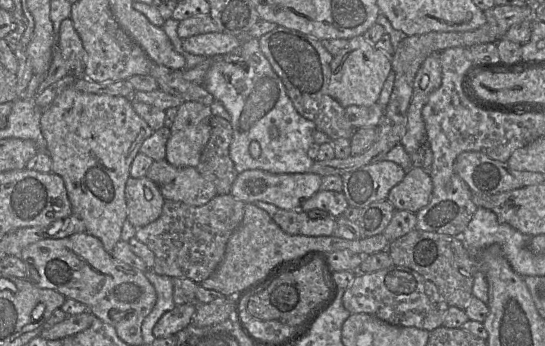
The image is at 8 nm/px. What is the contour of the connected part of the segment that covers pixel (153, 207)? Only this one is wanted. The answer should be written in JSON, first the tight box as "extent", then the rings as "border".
{"extent":[125,177,165,228],"border":[[[129,177],[125,187],[127,219],[136,228],[155,221],[162,213],[165,199],[148,177]]]}

